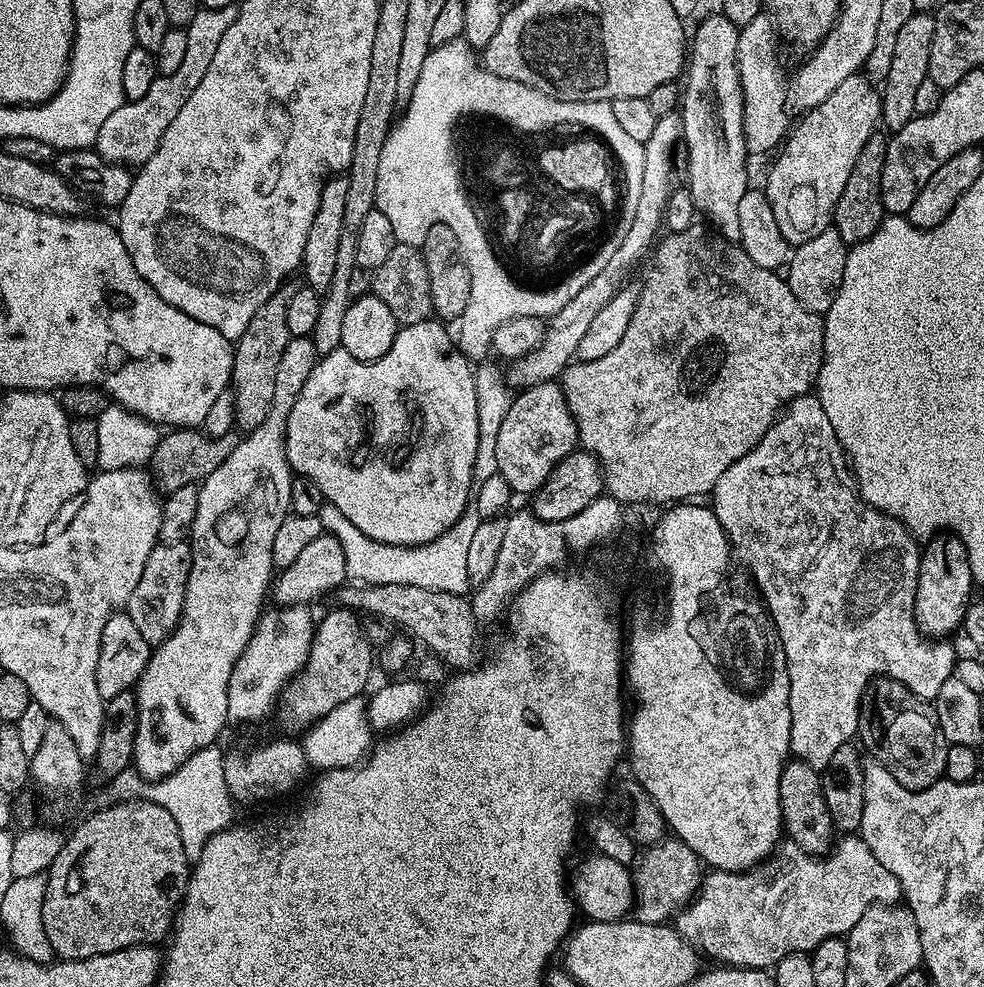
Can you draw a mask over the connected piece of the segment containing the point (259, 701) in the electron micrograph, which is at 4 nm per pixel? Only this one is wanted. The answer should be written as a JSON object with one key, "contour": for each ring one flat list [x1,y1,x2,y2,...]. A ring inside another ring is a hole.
{"contour":[[303,604,269,607,261,615,252,641,234,666,234,674,228,691,228,719,258,720,274,708,273,701,279,697,281,686,288,683,306,662,312,645,314,616],[272,608,272,609,271,609],[264,683,264,684,260,684],[269,700,269,701,268,701]]}

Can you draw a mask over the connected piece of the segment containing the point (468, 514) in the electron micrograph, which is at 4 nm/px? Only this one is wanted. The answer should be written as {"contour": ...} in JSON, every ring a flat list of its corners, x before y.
{"contour":[[327,502,320,507,318,518,321,529,342,543,348,576,353,581,363,585,404,584,460,595,465,595,470,588,467,555,470,554,471,539,481,522,475,509,467,509,454,527,448,528,436,540,414,547,380,544,370,539,342,514,342,510,338,510,338,506]]}

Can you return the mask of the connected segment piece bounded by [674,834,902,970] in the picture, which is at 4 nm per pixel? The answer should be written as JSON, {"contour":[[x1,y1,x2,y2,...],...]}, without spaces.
{"contour":[[848,834,840,839,835,841,832,851,826,856,806,854,806,850,799,848,794,841,785,839,764,863,756,865,755,868,749,868,746,872,709,871,703,877,700,891,696,893,695,900,675,917,674,927,676,932,684,937,696,949,697,953,704,955,705,952,706,955,713,956,716,962,721,965,733,968,758,968,761,970,775,969,776,963,787,956,811,953,813,948,816,948,822,942,826,942,826,938,834,938,835,936,847,937,848,931,856,925,858,918,862,918,862,914,866,914,866,910,870,910,876,904,895,904,901,899,902,893,898,878,894,878,894,874,890,874,890,870,886,870,886,866,882,866,882,862,878,862,878,858,874,858,874,854,870,854,870,846,866,846,866,842,861,840,859,835]]}

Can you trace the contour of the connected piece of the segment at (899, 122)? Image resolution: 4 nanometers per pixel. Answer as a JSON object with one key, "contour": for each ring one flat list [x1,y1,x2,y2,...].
{"contour":[[917,12,898,30,898,39,894,46,894,58,890,58,890,74,882,81,880,92,880,119,883,127,894,134,906,126,916,115,914,101,921,82,928,79,930,66,930,46,934,42,935,15]]}

